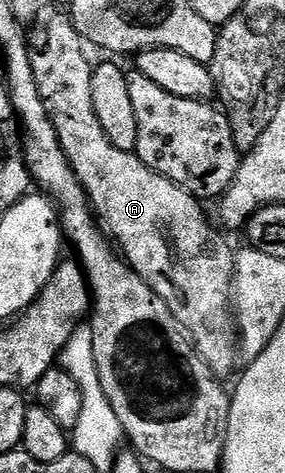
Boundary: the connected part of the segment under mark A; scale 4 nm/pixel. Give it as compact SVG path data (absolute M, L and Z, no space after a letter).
M71 18L56 19L45 31L32 35L30 46L34 81L40 90L42 105L46 105L48 120L58 133L64 156L88 194L88 202L94 208L103 230L114 240L128 266L146 281L146 285L150 285L150 289L154 289L154 293L158 293L158 297L167 301L172 315L190 336L197 353L213 375L225 377L235 369L238 360L238 332L230 306L232 276L236 274L234 250L208 224L200 208L203 207L201 200L174 181L154 173L154 169L150 169L133 152L118 149L110 137L102 133L98 113L94 113L94 96L90 94L93 64L88 63L88 55L84 52L85 40L81 39Z

